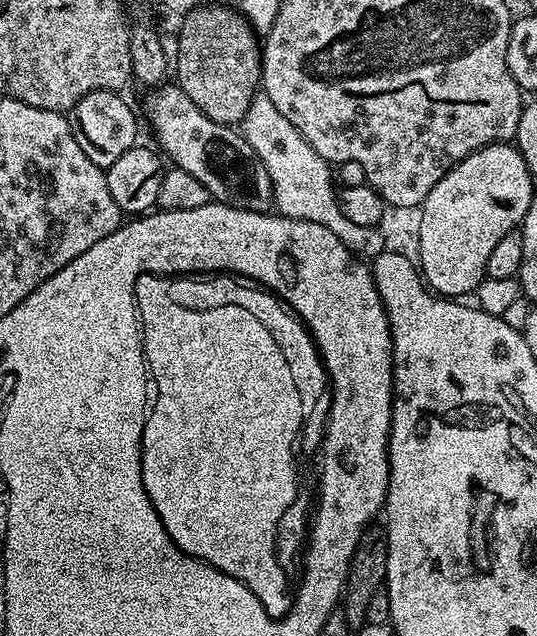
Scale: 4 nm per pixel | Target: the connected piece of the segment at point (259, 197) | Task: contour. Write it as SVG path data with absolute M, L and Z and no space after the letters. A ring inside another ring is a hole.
M178 84L160 85L150 94L147 118L163 145L162 153L168 159L171 157L178 169L189 172L189 176L197 176L214 201L262 214L272 209L275 197L269 172L265 172L265 164L261 164L257 152L253 152L235 126L209 120L209 116L205 116L205 112L201 112L201 108L197 108L189 96L185 96Z

